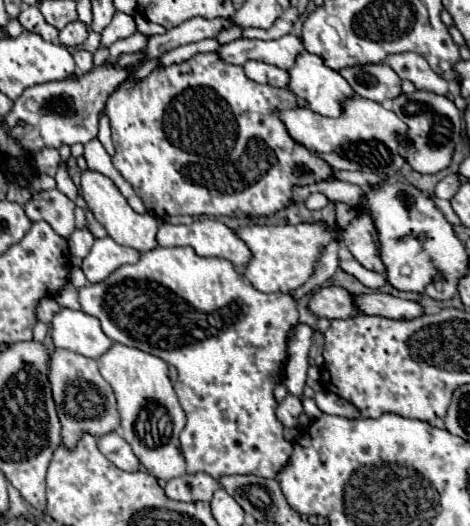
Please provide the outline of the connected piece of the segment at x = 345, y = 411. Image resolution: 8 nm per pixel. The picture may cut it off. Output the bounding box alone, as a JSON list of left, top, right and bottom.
[315,391,361,419]

